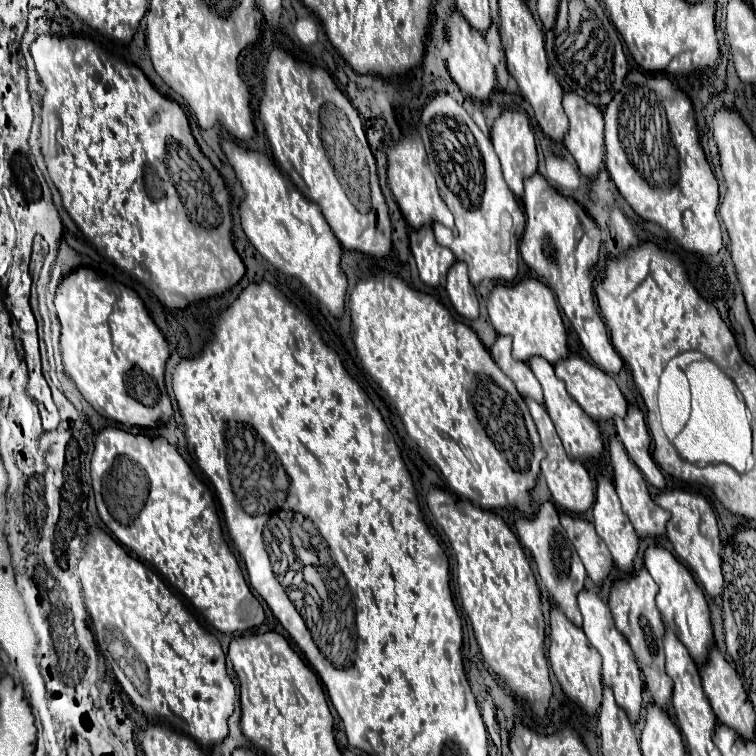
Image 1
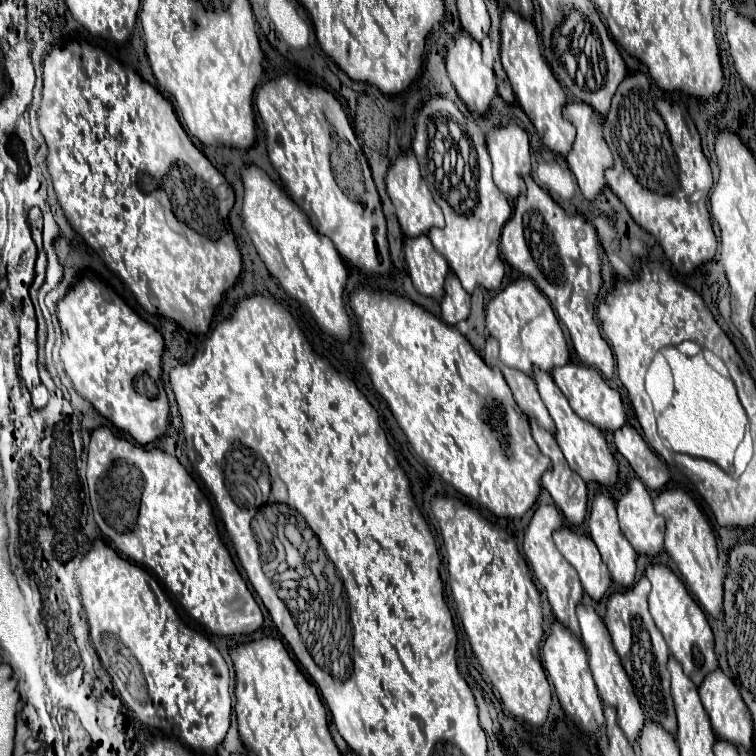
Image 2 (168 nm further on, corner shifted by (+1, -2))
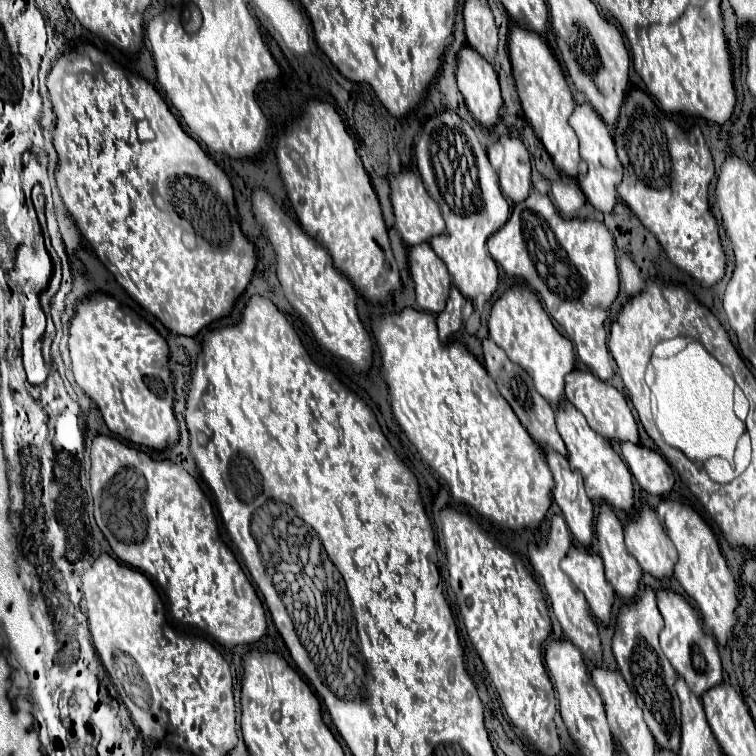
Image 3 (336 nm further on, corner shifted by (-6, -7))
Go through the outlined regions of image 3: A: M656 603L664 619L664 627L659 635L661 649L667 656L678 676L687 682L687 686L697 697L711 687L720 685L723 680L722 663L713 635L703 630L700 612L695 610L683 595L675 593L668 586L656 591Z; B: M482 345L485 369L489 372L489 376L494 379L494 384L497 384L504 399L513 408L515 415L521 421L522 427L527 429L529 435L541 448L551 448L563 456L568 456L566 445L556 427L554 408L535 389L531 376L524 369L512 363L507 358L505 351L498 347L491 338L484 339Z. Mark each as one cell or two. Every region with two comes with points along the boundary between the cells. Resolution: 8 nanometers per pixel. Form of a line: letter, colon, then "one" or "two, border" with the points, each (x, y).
A: one
B: one

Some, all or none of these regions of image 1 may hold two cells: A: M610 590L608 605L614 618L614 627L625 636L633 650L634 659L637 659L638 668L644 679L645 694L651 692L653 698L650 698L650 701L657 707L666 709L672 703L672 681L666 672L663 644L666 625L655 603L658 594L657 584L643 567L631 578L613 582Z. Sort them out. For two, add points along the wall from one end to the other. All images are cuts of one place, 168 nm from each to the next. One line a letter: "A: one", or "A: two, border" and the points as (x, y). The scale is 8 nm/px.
A: one

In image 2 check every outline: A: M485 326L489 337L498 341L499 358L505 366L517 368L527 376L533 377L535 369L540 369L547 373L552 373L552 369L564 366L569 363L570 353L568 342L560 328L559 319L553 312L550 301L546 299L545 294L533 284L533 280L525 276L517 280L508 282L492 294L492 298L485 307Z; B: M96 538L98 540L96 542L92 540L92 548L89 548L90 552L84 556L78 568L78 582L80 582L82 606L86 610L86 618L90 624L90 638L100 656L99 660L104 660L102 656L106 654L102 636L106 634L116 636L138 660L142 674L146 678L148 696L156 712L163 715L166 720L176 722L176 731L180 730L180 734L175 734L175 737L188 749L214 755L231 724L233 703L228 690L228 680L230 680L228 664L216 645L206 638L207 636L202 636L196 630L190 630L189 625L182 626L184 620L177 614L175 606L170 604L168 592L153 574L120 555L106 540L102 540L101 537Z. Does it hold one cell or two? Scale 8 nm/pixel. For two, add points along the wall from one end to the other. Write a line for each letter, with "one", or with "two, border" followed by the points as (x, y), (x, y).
A: one
B: one

